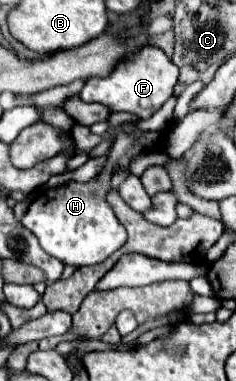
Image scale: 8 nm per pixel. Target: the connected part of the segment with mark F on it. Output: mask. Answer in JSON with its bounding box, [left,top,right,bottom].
[78,46,178,118]

